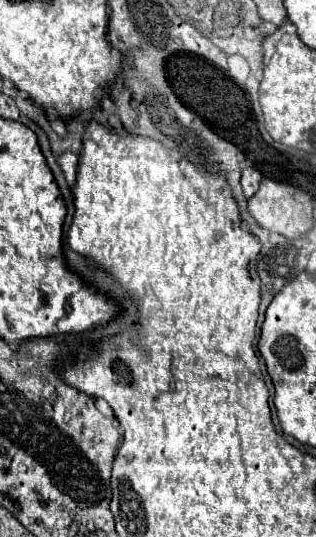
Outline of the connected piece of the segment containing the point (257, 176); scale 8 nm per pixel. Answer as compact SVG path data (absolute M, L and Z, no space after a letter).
M254 167L242 169L242 189L244 189L246 197L252 197L258 191L260 181L262 181L262 173L258 169L254 169Z

